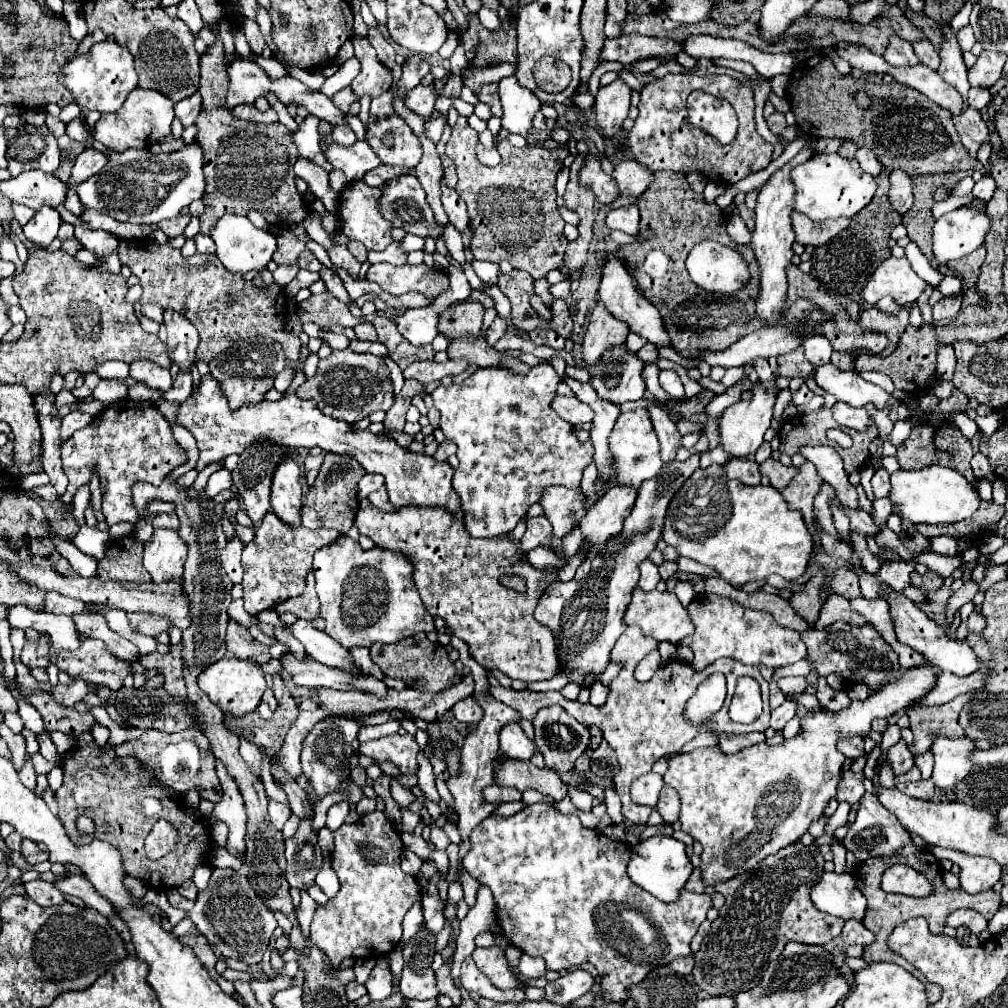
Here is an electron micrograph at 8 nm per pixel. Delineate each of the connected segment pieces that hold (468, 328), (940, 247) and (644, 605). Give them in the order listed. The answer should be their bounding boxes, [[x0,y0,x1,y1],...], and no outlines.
[[437,301,485,337],[933,207,991,263],[625,589,693,645]]

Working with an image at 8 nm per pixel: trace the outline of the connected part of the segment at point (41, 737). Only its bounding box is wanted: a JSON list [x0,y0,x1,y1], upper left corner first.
[37,730,57,763]

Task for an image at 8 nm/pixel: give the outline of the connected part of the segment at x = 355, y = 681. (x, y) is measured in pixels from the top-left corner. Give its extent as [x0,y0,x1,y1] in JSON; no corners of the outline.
[281,651,387,697]

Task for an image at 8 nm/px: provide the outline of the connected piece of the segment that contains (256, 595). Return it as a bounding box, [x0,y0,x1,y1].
[243,513,339,615]

